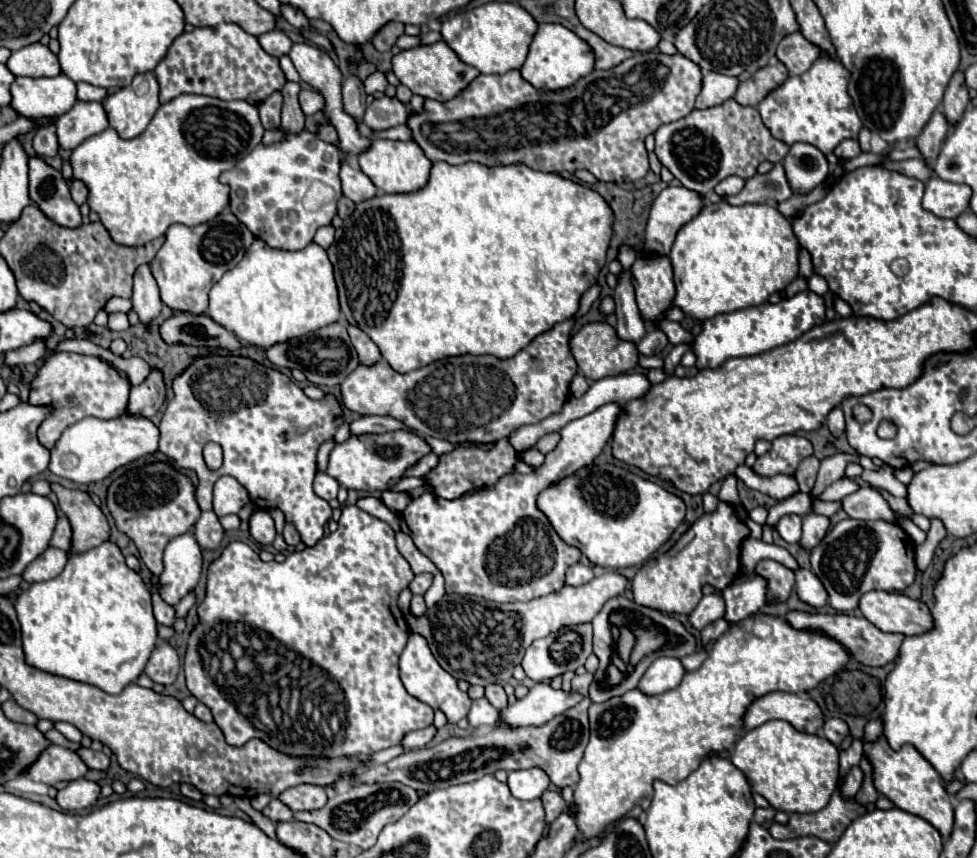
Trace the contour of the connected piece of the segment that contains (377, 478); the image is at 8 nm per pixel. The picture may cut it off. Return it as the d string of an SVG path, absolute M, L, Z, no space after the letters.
M405 430L387 432L387 434L351 436L331 450L327 474L333 476L341 486L351 488L351 490L383 492L387 486L399 482L403 472L429 452L431 452L431 448L427 446L427 442L421 436L417 436L413 432L405 432Z

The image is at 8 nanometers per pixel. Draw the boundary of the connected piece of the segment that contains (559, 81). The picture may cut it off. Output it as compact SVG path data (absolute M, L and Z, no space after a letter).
M539 24L539 30L531 42L529 56L521 66L521 76L537 90L561 90L575 84L581 76L593 70L595 54L587 42L575 36L561 24Z

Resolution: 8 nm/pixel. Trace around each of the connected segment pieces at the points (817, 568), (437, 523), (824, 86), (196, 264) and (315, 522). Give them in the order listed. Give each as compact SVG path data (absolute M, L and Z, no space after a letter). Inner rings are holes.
M845 518L831 526L825 538L811 552L811 568L829 592L829 604L837 612L851 612L859 604L859 596L869 590L901 592L913 584L915 566L913 540L897 522L865 522Z
M605 404L595 412L569 422L561 430L561 442L557 444L557 448L545 456L543 466L539 466L529 474L507 474L493 488L469 492L459 500L443 500L431 492L425 492L423 496L407 504L407 508L399 514L401 530L409 534L417 550L441 570L445 578L447 594L483 596L485 600L493 600L493 602L515 602L515 600L527 602L541 594L541 576L545 576L553 566L557 576L557 590L565 586L565 572L569 566L579 562L581 552L567 546L555 534L547 516L537 508L537 496L541 490L549 488L551 484L561 482L561 478L567 478L569 474L575 474L577 470L589 466L599 456L607 440L611 438L619 414L621 414L619 404Z
M819 58L805 74L789 76L757 108L765 126L775 138L787 144L807 142L817 146L823 154L829 154L841 140L857 138L861 130L861 120L847 94L847 82L849 72L841 66L841 62L831 58Z
M225 208L221 216L213 218L207 224L199 226L183 226L175 224L165 234L165 244L157 252L155 260L151 262L151 272L159 284L161 300L175 312L191 312L191 314L205 314L209 306L209 290L211 286L247 252L253 244L255 236L235 218L235 214Z
M209 354L209 356L201 356L201 358L195 358L177 378L173 378L171 382L171 388L173 388L173 400L167 404L165 408L165 414L163 414L163 420L159 424L159 432L161 432L161 440L159 440L159 450L173 462L173 466L177 466L179 470L193 470L197 474L197 502L199 502L199 508L205 512L205 510L213 510L213 504L211 504L211 492L213 492L213 484L219 476L223 474L229 474L229 476L235 476L235 480L249 492L249 496L253 498L253 502L261 508L279 508L283 514L285 514L285 522L293 524L297 528L297 532L301 534L301 540L305 546L315 546L323 536L325 536L325 526L331 518L331 506L319 498L315 492L313 492L313 478L317 474L317 450L319 446L333 438L335 430L337 430L337 422L335 422L335 410L337 410L337 404L335 400L311 400L303 394L303 390L285 374L281 374L279 370L273 370L273 368L267 368L251 358L245 358L245 356L215 356L215 354ZM207 442L217 442L221 448L223 448L223 464L219 470L209 470L205 460L203 460L203 446Z

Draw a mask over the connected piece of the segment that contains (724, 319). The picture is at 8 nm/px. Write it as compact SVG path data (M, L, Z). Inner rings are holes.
M811 290L799 292L793 298L781 300L777 304L761 304L755 308L719 314L703 322L701 334L697 334L693 342L693 352L697 356L697 368L717 368L725 360L735 356L757 356L771 348L789 344L797 340L801 334L809 332L825 318L825 304L823 298Z

